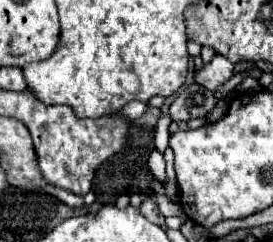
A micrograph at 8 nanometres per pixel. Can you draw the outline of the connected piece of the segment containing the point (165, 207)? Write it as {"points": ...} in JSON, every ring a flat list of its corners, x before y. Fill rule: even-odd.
{"points":[[152,194,152,196,154,196,154,200,156,200,156,204,158,204,162,216,174,216,174,214,180,214,180,206,174,204,174,202,170,202,166,196,162,196,162,194]]}

